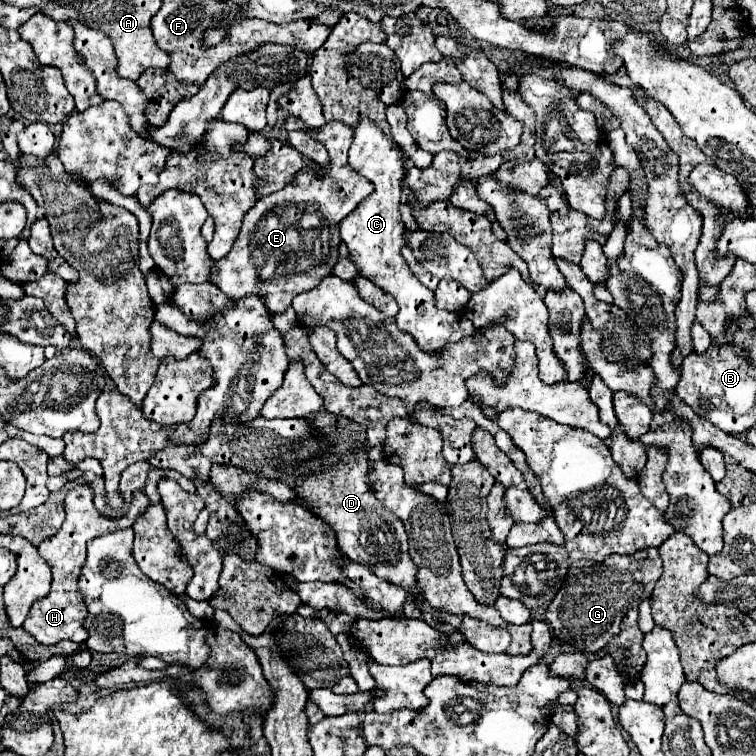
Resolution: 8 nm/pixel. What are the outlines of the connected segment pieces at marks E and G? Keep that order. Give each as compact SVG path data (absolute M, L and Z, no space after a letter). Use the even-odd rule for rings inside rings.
M287 117L283 127L287 131L309 131L313 139L325 141L325 149L331 159L331 165L325 167L325 173L329 173L333 179L315 179L313 175L305 175L311 173L309 169L301 169L289 187L261 197L253 209L245 213L241 231L231 251L219 261L213 261L213 271L209 273L209 281L217 285L229 299L237 301L245 295L257 293L261 295L269 313L285 311L297 293L317 287L319 281L331 273L339 259L339 221L373 191L373 183L353 171L353 167L347 163L347 151L353 141L353 131L347 125L339 121L327 121L321 129L311 131L299 119Z
M651 547L625 557L607 555L601 563L571 565L561 591L557 591L557 595L547 607L545 619L555 629L559 639L573 643L577 649L603 649L609 643L609 639L619 633L621 619L625 617L623 609L633 609L639 605L637 599L649 597L655 581L661 577L661 571L663 569L659 551Z

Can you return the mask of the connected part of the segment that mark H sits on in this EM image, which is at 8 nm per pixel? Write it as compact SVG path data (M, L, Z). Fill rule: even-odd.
M81 483L75 485L67 497L65 497L65 521L61 525L61 529L45 539L45 543L41 543L37 547L39 555L45 559L45 563L51 567L53 573L53 583L51 583L51 591L47 597L39 599L37 603L33 603L23 629L27 633L31 633L39 643L43 645L55 645L63 639L71 639L77 643L83 643L87 639L87 631L83 627L83 621L87 617L87 609L85 603L81 599L81 593L77 591L77 579L79 579L79 569L85 563L85 545L89 539L97 537L97 535L105 535L107 531L121 531L125 527L131 527L137 517L141 515L141 511L149 507L149 499L145 497L145 493L137 493L127 515L119 517L119 519L109 519L103 517L101 513L97 513L95 505L93 505L93 487L89 487L89 483Z

